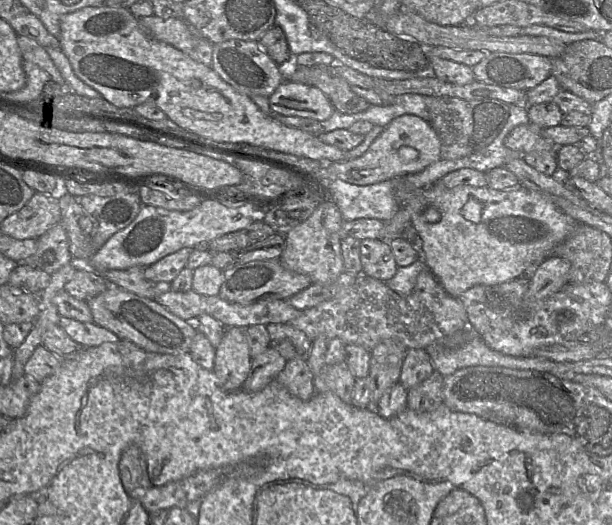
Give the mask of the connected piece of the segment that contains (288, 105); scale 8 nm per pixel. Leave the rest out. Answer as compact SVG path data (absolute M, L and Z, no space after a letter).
M283 81L268 99L274 116L297 116L321 122L335 111L320 89L292 81Z

